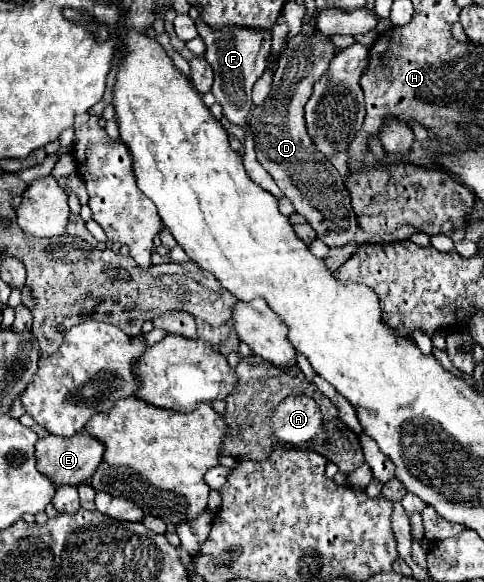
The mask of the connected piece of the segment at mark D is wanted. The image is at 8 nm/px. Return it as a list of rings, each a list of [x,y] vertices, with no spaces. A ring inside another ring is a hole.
[[[317,33],[315,37],[297,35],[281,53],[271,93],[263,105],[253,107],[249,127],[255,135],[255,151],[259,163],[275,179],[285,197],[293,203],[293,209],[309,221],[309,225],[315,229],[317,237],[323,243],[327,243],[329,247],[341,247],[345,243],[355,241],[357,215],[351,207],[351,195],[345,187],[345,179],[315,149],[313,141],[307,135],[305,117],[303,117],[303,107],[311,97],[313,85],[327,71],[333,53],[335,47],[321,33]],[[299,171],[301,171],[301,187],[297,183]]]

